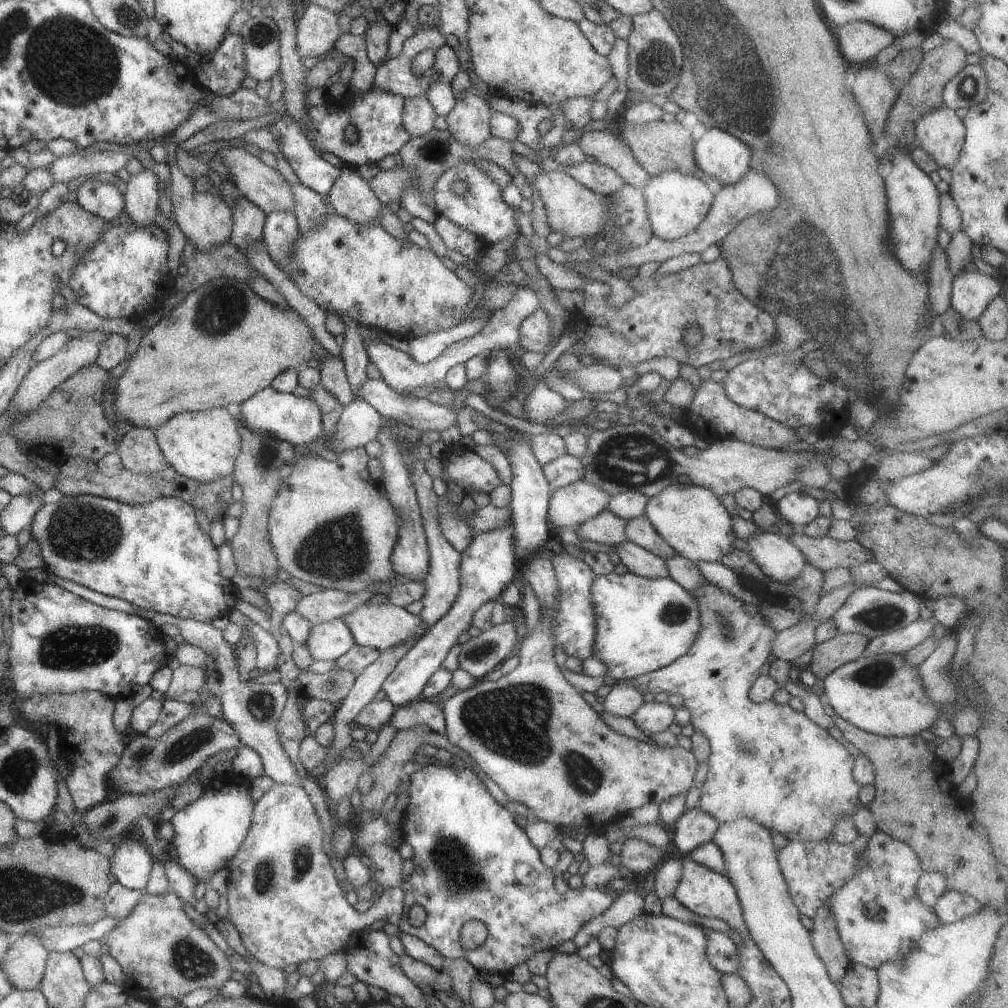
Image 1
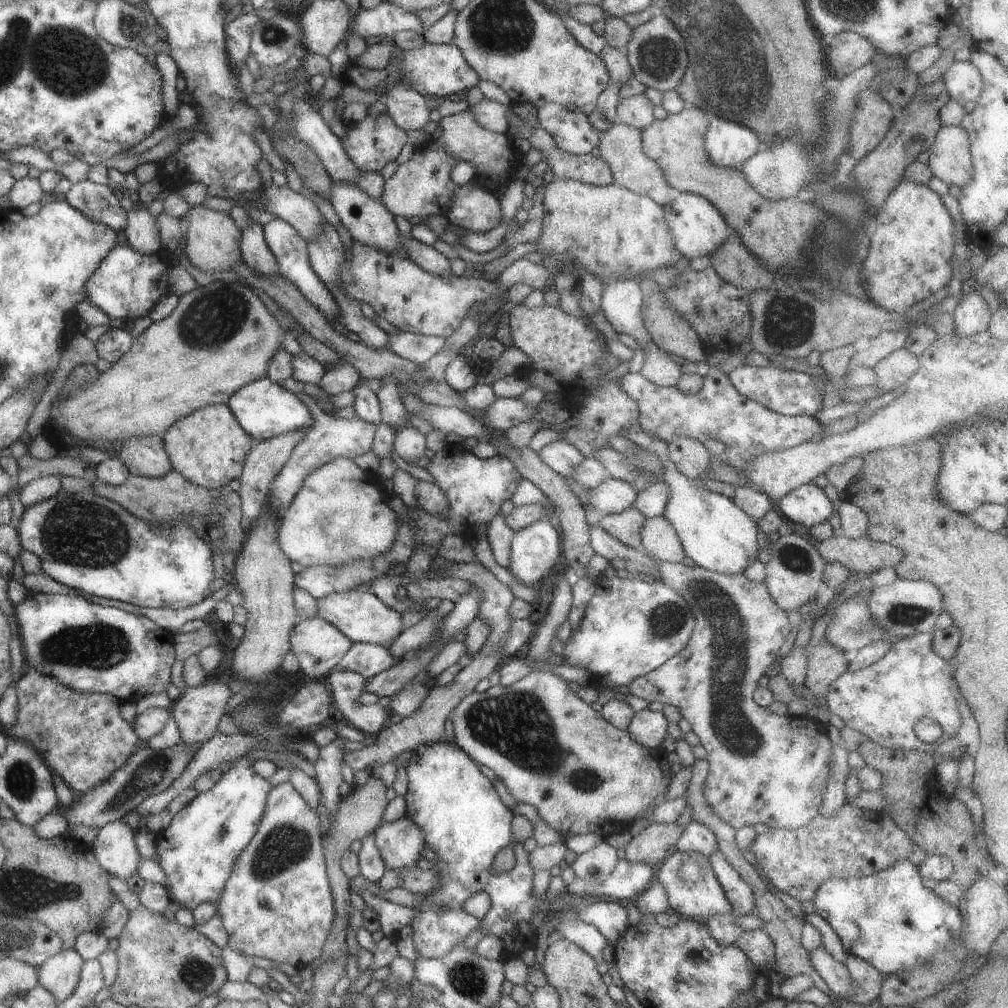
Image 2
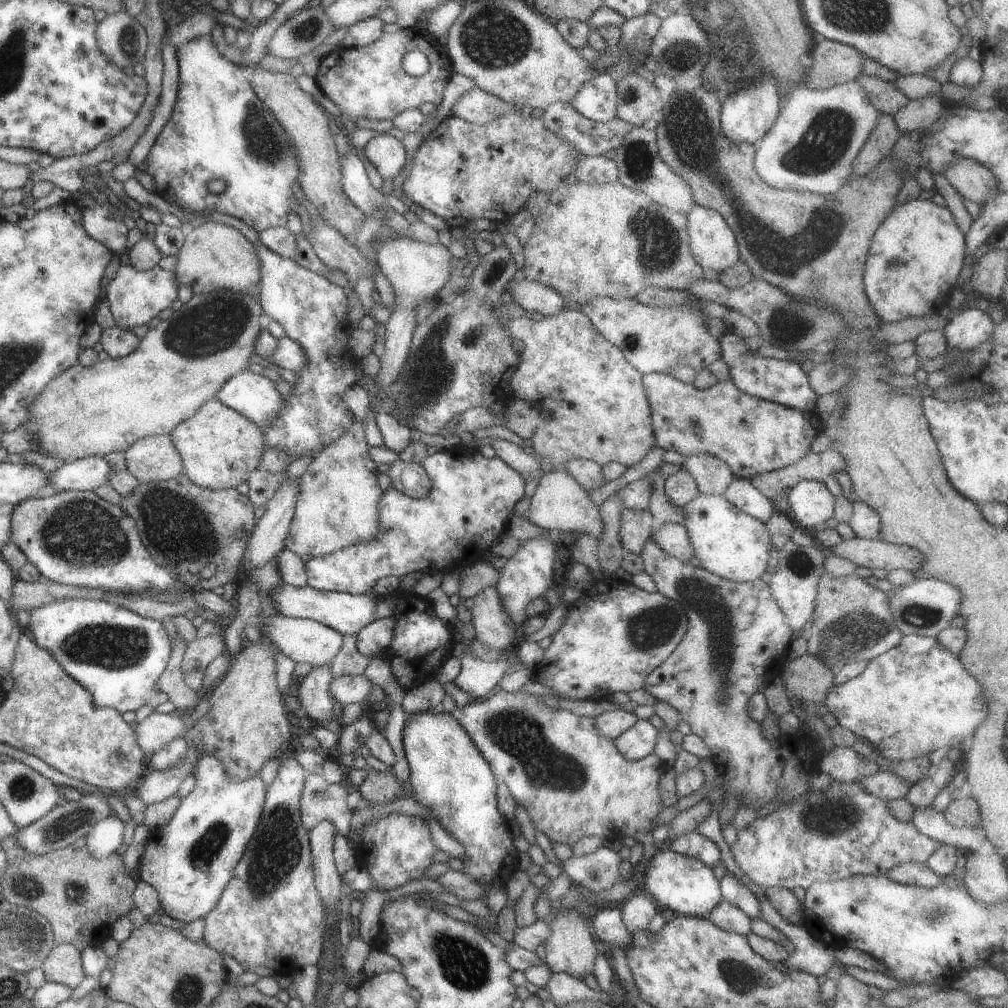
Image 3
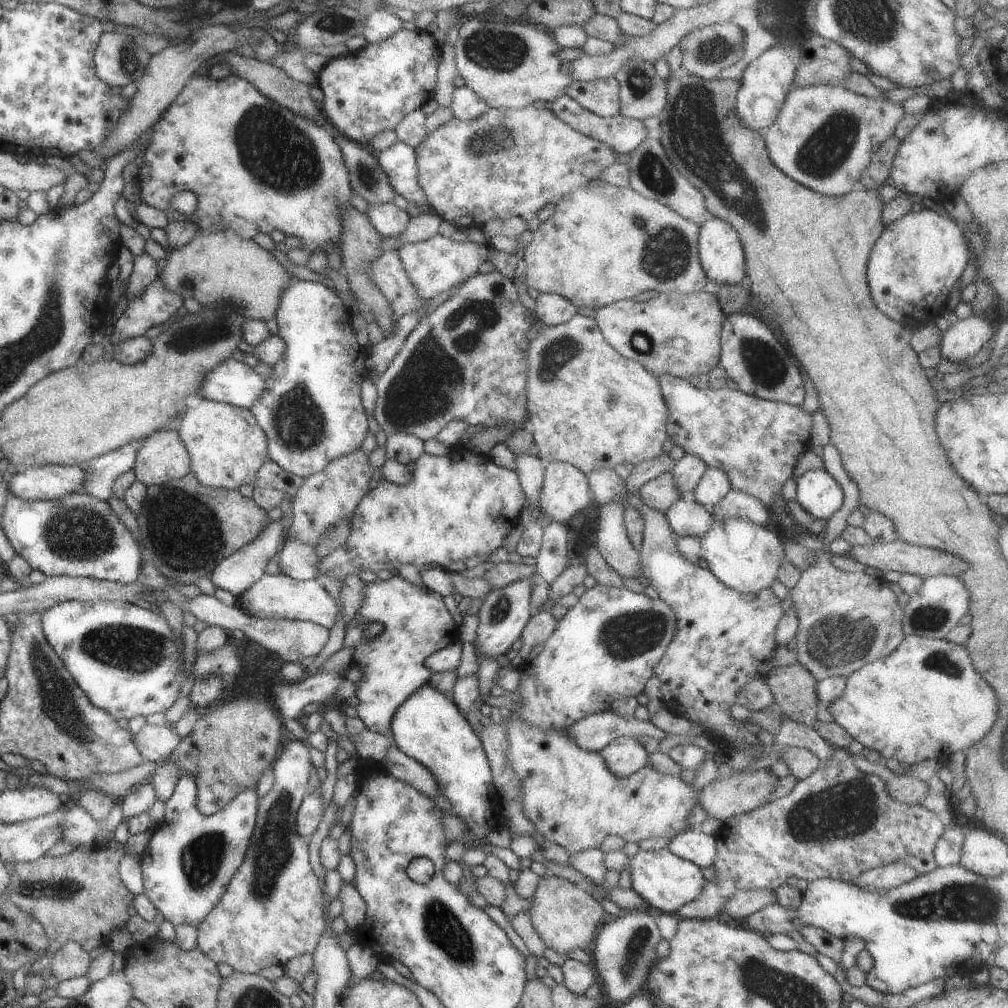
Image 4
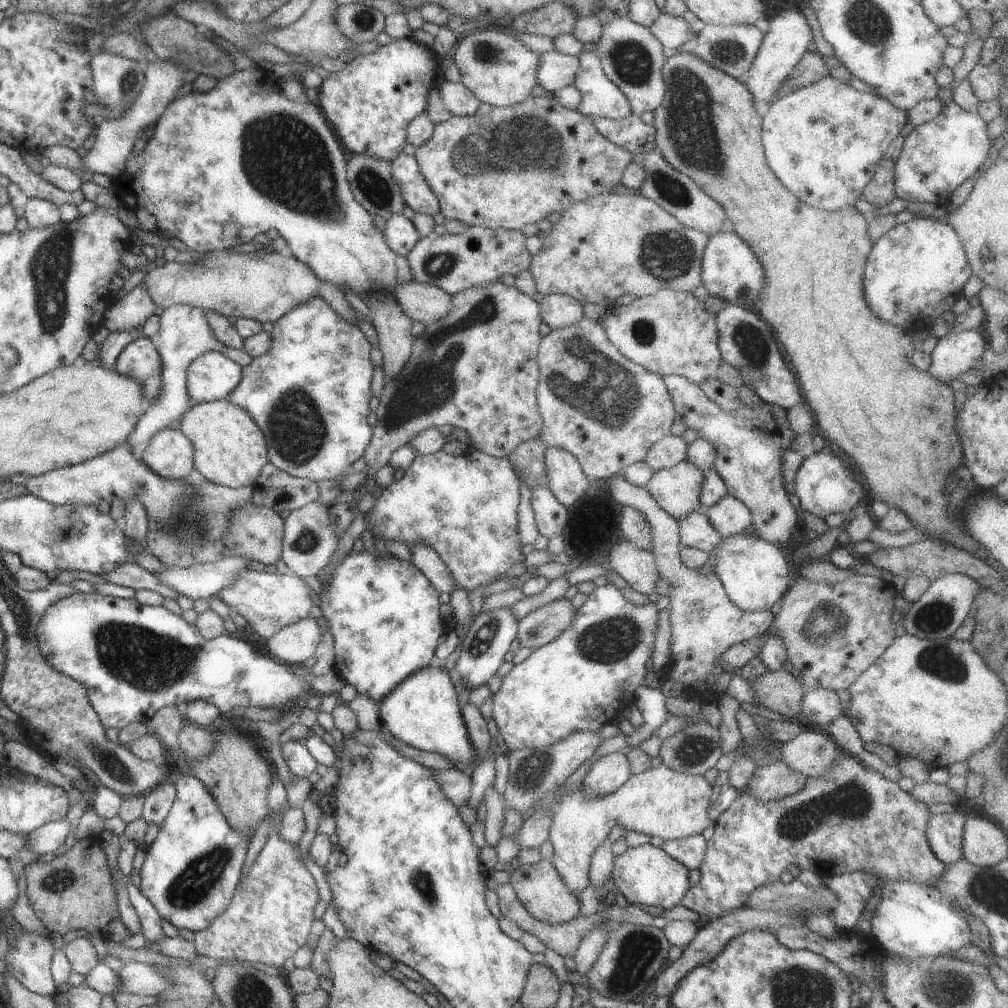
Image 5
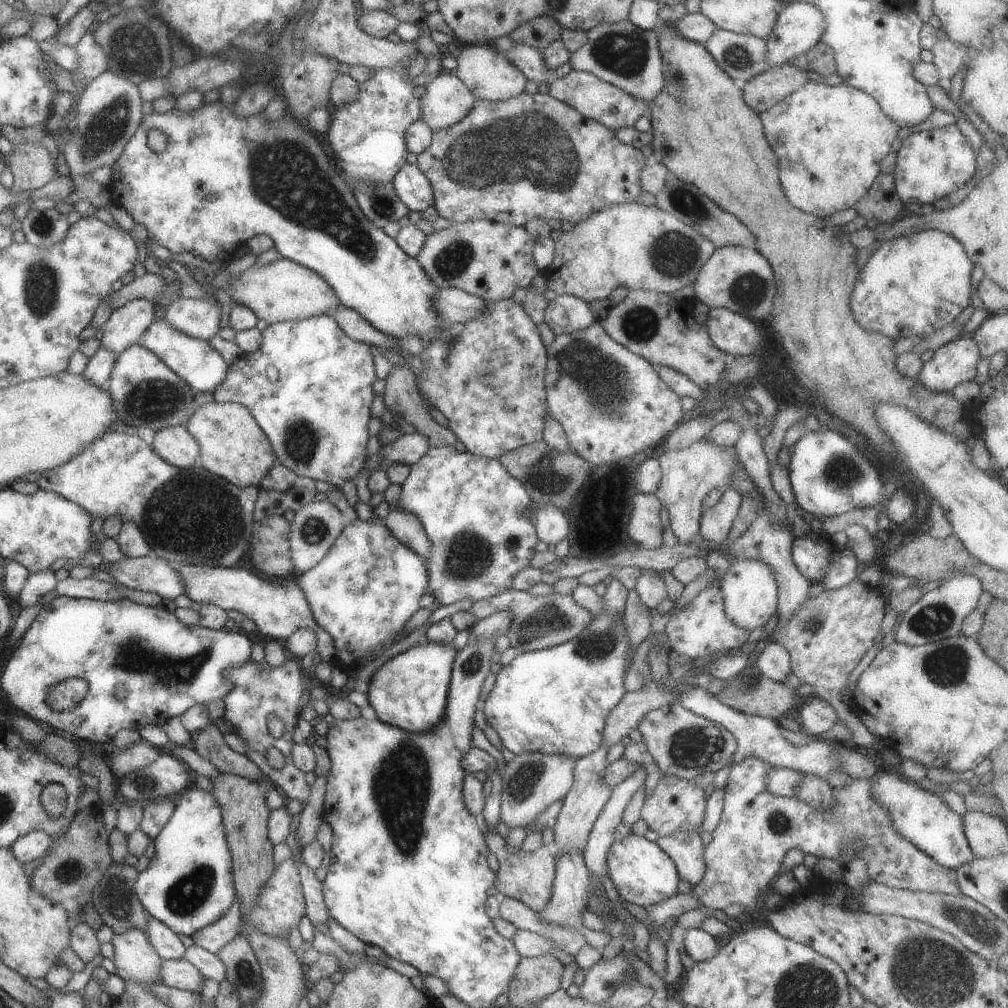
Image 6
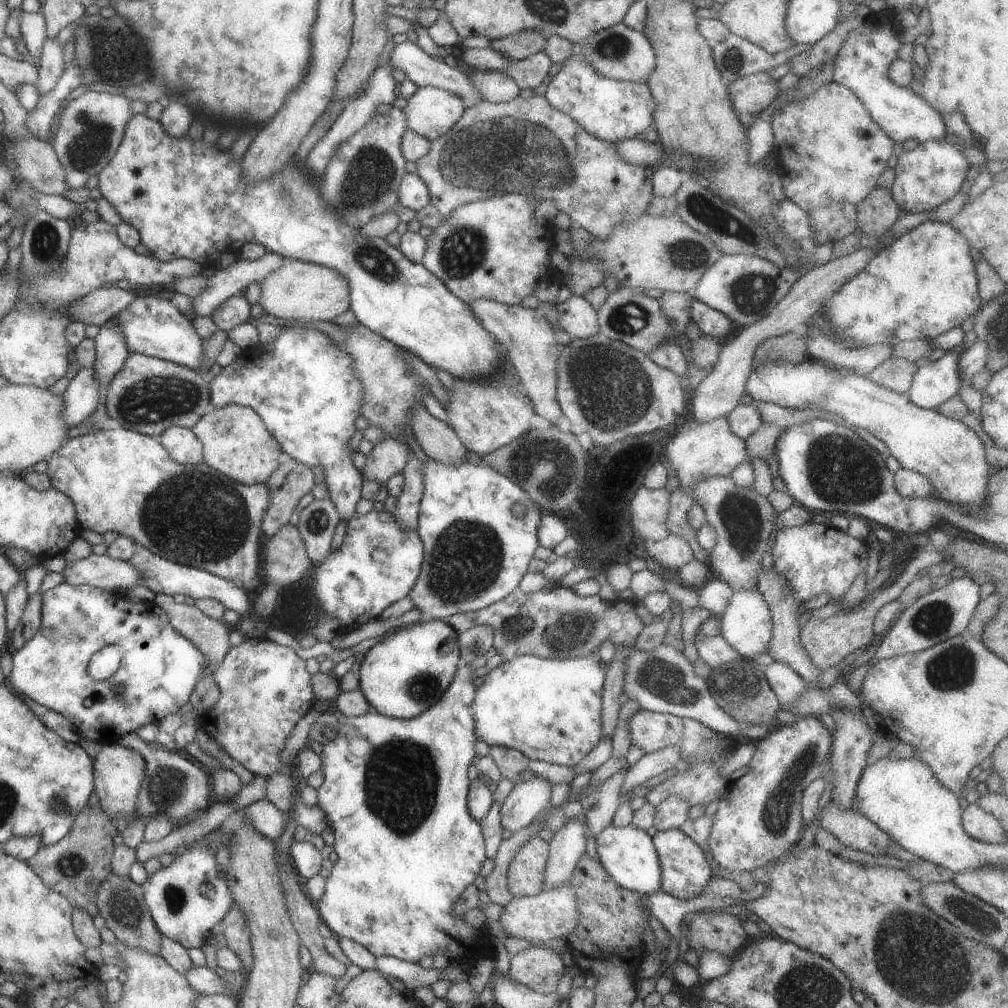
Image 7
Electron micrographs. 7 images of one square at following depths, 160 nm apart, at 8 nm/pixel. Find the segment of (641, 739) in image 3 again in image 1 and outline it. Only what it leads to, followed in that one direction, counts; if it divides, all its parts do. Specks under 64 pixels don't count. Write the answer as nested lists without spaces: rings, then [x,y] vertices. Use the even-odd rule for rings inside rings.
[[[651,700],[651,702],[643,702],[635,712],[633,712],[632,720],[635,727],[641,733],[657,734],[663,732],[673,723],[675,710],[667,702],[659,703]]]

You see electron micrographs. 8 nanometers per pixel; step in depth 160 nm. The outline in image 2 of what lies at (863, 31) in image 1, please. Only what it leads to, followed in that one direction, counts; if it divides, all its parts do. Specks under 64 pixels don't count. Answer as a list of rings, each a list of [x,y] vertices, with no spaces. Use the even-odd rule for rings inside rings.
[[[845,30],[843,34],[837,34],[827,42],[825,64],[829,70],[829,58],[831,58],[831,74],[840,79],[869,63],[873,54],[875,54],[875,46],[869,38],[862,38],[859,34]]]

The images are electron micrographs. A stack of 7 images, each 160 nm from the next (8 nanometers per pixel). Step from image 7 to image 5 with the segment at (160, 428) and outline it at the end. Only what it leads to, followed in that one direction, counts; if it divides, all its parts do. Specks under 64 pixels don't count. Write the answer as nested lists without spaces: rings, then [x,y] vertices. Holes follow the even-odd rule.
[[[137,336],[121,350],[112,369],[125,377],[135,379],[140,384],[145,408],[159,396],[160,358],[154,339]]]

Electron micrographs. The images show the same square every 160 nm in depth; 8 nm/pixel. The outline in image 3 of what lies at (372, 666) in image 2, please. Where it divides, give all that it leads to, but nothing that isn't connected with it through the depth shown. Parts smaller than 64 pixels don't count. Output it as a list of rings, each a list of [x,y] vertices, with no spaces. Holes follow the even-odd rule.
[[[393,618],[375,619],[369,626],[363,626],[356,632],[356,649],[359,654],[371,659],[383,652],[383,646],[389,642],[393,631]]]

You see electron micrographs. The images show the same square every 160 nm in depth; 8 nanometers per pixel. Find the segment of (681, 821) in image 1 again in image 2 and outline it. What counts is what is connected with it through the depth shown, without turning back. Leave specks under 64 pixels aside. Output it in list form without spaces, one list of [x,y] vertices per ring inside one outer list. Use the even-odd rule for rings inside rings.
[[[691,820],[677,838],[674,851],[691,852],[707,857],[715,848],[718,848],[715,836],[709,826]]]

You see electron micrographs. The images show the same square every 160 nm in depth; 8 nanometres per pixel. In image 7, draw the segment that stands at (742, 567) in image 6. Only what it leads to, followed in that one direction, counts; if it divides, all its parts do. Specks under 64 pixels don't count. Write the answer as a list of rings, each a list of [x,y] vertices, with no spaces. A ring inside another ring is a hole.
[[[755,589],[732,591],[724,611],[719,616],[719,634],[723,640],[739,654],[740,659],[749,659],[754,654],[766,652],[772,629],[769,609],[761,593]]]

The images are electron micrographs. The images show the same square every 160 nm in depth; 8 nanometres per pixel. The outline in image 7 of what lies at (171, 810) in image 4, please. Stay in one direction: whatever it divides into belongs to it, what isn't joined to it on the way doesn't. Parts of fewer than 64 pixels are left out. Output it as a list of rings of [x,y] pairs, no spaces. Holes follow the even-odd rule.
[[[202,838],[197,839],[187,852],[174,855],[175,860],[169,866],[162,867],[160,870],[148,874],[145,882],[140,885],[143,902],[149,911],[155,928],[161,935],[178,942],[186,949],[201,948],[210,930],[218,927],[220,920],[233,904],[224,875],[215,863],[215,853],[209,852],[209,850],[205,850],[203,846],[200,846],[201,840]]]

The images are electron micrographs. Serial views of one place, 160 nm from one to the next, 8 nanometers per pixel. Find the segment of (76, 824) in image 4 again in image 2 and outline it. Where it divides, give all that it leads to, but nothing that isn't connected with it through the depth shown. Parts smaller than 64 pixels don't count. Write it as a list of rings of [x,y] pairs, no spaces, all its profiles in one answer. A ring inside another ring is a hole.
[[[112,821],[97,829],[97,836],[89,846],[89,849],[95,856],[95,860],[97,860],[101,870],[112,877],[125,881],[126,878],[137,872],[137,866],[141,858],[137,848],[135,848],[134,832],[122,821]]]

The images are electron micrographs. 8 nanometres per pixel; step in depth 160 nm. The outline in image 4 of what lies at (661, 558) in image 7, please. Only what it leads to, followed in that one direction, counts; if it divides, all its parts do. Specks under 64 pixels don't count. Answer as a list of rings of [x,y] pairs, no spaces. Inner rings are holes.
[[[663,472],[663,474],[644,482],[636,490],[636,493],[643,504],[662,513],[677,499],[683,497],[675,486],[670,472]]]

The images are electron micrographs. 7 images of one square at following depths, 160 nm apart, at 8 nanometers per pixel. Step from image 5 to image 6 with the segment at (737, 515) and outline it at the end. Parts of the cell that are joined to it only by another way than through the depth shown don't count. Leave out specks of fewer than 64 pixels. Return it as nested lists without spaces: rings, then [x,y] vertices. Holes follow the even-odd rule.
[[[729,485],[723,489],[719,500],[701,513],[698,535],[704,541],[713,544],[723,542],[735,518],[741,497],[740,492]]]

